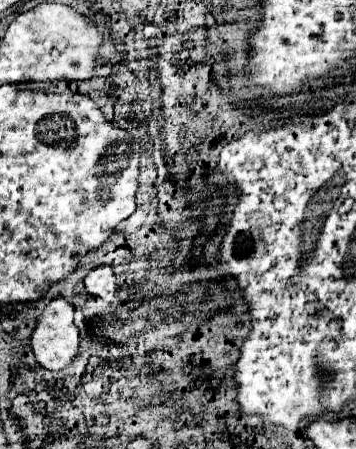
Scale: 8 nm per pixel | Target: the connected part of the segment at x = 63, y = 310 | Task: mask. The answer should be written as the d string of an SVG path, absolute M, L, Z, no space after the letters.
M56 295L50 301L50 307L44 307L42 315L38 317L38 323L30 335L30 347L34 351L36 361L44 367L44 369L52 369L58 371L62 367L66 367L72 357L78 355L78 347L80 347L80 333L74 325L74 305L68 303L62 295Z

